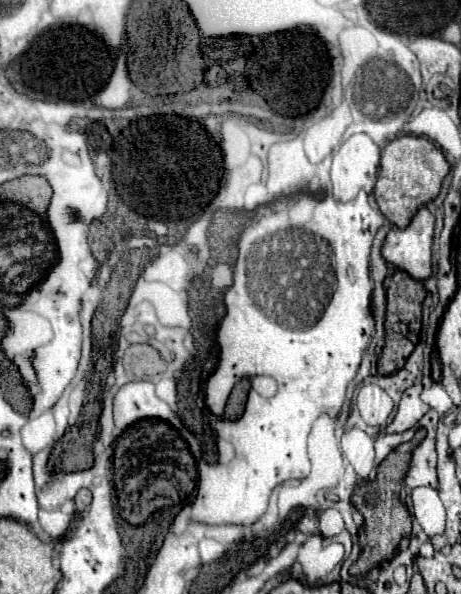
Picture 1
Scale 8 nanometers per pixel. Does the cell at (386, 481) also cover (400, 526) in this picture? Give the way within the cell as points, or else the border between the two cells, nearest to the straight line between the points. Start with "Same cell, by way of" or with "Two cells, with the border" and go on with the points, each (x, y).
Same cell, by way of (396, 504)

